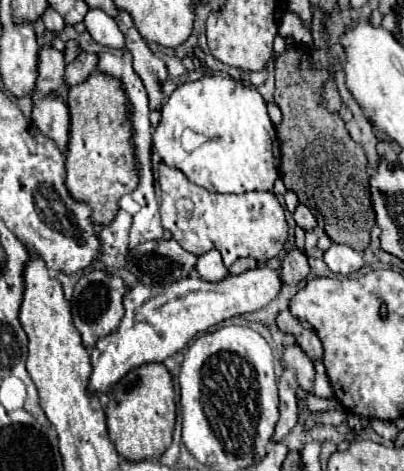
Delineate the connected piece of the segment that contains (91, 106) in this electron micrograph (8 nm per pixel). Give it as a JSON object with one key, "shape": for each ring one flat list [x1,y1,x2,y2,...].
{"shape":[[101,72,89,74,89,78,81,84,75,84,69,88,67,94,67,106,69,106,69,114,71,114,71,128,69,128,69,144,67,144,67,154,65,154,65,186,67,190,71,190,71,198,75,198,75,202,87,202,87,206,91,206,91,218,95,224,99,226,107,226,115,214,117,214,117,202,123,194,129,194,135,190,135,186,139,184,139,176,135,170,135,158,131,152,131,144,129,144,129,120,127,120,127,98,123,94,121,84]]}

